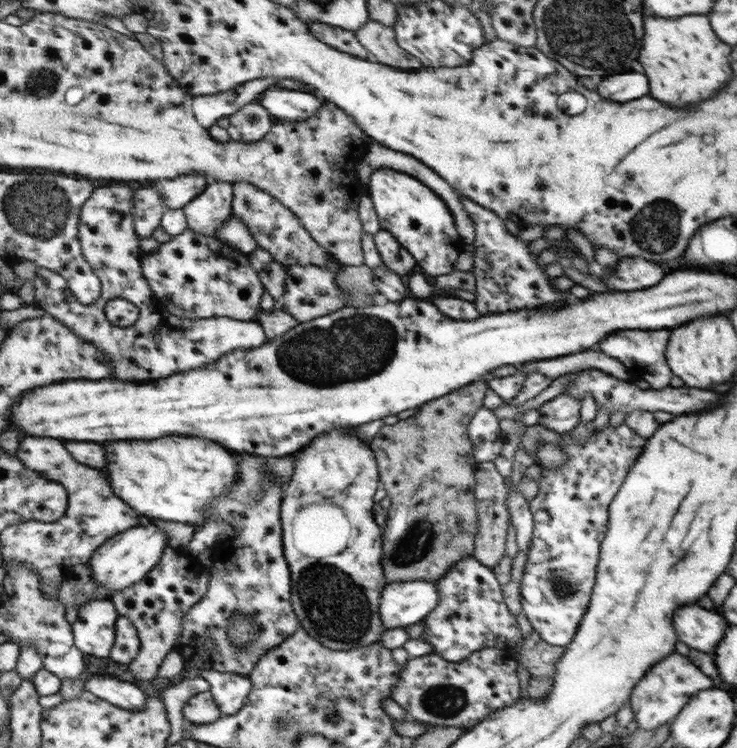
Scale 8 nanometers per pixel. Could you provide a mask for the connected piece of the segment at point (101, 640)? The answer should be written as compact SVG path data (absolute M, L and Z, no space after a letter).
M104 598L82 605L79 618L73 624L77 645L86 653L99 657L110 657L117 639L117 622L120 611L112 598Z

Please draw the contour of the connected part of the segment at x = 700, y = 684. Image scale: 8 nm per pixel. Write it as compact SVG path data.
M678 652L672 653L672 658L666 656L664 662L660 662L660 666L656 666L656 670L652 670L652 674L648 674L640 686L636 686L636 694L631 694L631 708L639 728L651 731L664 725L664 722L668 724L668 720L673 720L691 696L714 688L712 680L711 675L706 676L687 656Z

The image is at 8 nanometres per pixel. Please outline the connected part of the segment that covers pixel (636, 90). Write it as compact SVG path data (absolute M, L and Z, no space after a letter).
M632 71L629 73L603 77L597 84L600 96L614 102L624 103L636 100L648 94L648 80L644 74Z

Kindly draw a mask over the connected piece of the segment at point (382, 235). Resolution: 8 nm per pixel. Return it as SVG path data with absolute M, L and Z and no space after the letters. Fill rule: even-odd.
M380 229L373 237L384 266L401 277L417 268L414 255L402 246L391 231Z

